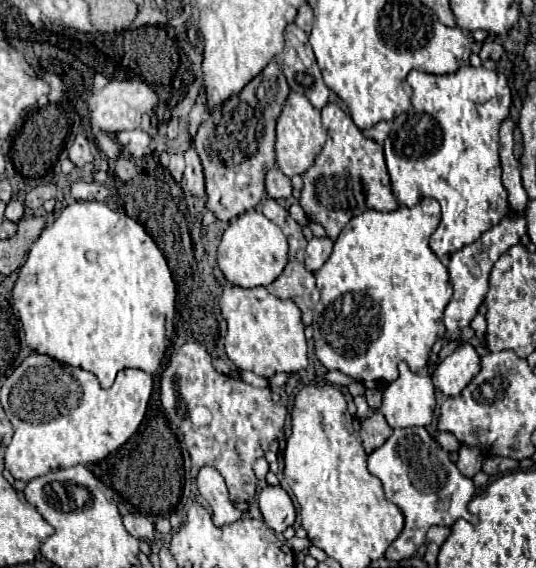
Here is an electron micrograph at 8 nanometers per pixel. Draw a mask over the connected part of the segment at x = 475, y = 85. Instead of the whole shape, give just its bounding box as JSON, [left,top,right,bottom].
[385,66,511,258]

